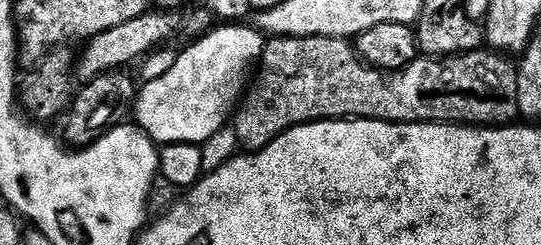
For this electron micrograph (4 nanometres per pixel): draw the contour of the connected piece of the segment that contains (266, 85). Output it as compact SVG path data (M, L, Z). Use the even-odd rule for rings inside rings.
M274 37L266 40L265 50L261 52L259 68L256 70L257 78L252 78L239 108L231 121L233 133L242 145L242 150L257 153L267 147L280 133L294 129L296 125L306 125L309 121L335 121L338 119L360 119L363 121L396 121L399 125L427 125L430 123L456 123L458 125L471 125L474 127L500 127L516 122L519 117L519 79L517 78L517 65L509 62L510 58L504 52L494 51L489 47L482 47L470 53L454 53L444 57L422 56L402 69L375 69L366 63L361 54L357 52L354 42L343 37Z

